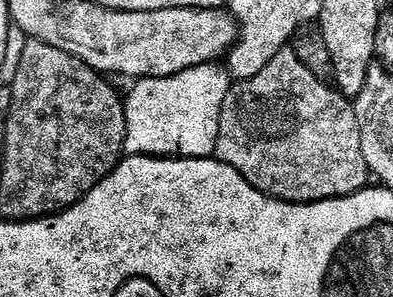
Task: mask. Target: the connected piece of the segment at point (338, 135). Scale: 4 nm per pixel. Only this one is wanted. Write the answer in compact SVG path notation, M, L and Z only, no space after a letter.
M290 47L273 55L273 59L269 59L269 63L265 63L265 67L261 71L257 71L257 75L253 75L253 79L235 81L232 84L230 91L225 95L225 103L221 107L214 156L237 170L250 185L257 187L257 191L268 193L270 197L275 197L279 201L291 201L294 205L308 205L314 201L348 197L357 191L368 188L369 185L369 170L365 163L365 155L361 151L361 131L354 104L328 82L319 81L317 75L313 75L313 71L309 71L309 67L305 67L305 63L301 63L301 59L297 59L295 50Z

